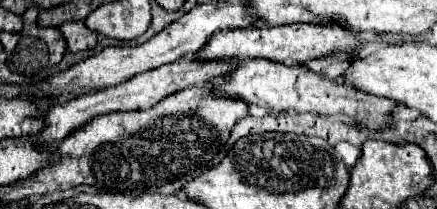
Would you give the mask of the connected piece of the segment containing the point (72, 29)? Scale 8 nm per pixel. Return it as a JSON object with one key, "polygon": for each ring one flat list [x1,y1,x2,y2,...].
{"polygon":[[64,22,60,24,60,32,64,34,70,52,80,52,96,46,98,32,90,30,84,22]]}

